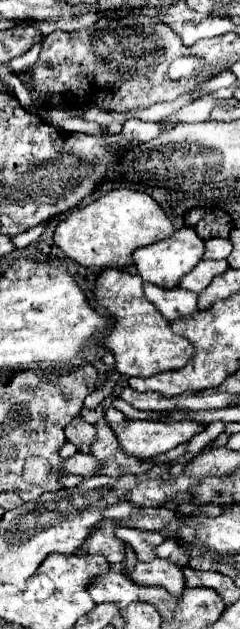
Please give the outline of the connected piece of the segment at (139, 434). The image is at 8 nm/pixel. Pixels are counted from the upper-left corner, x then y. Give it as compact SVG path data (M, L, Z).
M108 408L106 410L104 420L110 426L110 430L114 432L114 436L118 438L118 444L122 446L122 450L128 456L136 456L138 460L144 460L144 462L150 460L150 458L156 458L156 456L172 450L172 448L176 448L182 442L188 442L194 434L198 434L200 430L204 430L204 428L200 428L200 424L192 424L188 420L170 422L170 424L152 422L152 420L128 420L122 412L118 412L114 408Z

